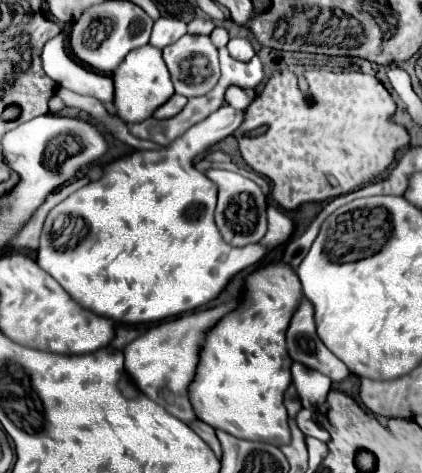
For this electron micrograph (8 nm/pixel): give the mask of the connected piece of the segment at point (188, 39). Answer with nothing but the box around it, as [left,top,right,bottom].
[163,34,219,96]

